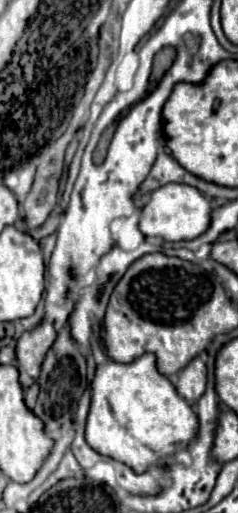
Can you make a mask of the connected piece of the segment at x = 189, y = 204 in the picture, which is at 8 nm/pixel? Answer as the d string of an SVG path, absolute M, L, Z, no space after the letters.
M168 183L164 187L154 189L148 195L146 205L140 209L140 231L146 237L162 237L166 241L182 241L182 239L194 239L202 235L208 229L210 223L210 211L212 203L206 195L200 195L196 187L180 185L180 183Z

